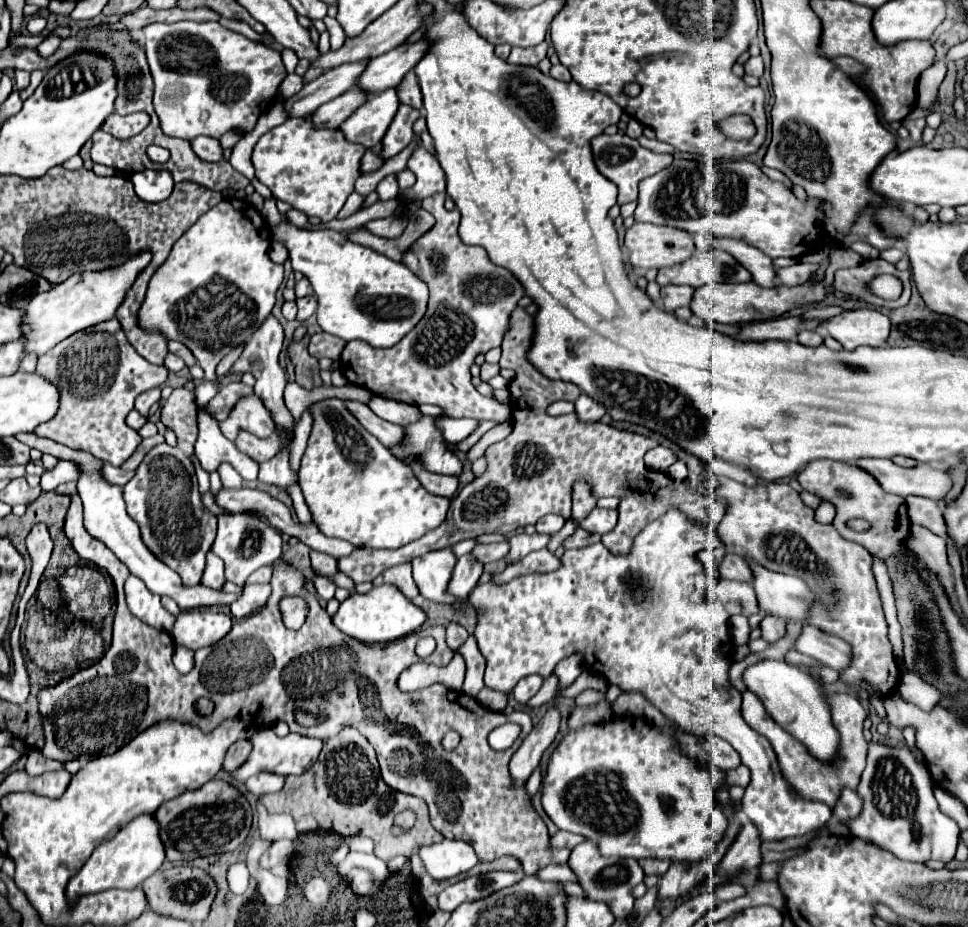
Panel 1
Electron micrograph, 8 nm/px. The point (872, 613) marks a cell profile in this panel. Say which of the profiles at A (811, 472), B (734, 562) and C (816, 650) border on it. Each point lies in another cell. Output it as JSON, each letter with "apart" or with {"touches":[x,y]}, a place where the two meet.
{"A":{"touches":[852,540]},"B":{"touches":[737,554]},"C":{"touches":[836,637]}}

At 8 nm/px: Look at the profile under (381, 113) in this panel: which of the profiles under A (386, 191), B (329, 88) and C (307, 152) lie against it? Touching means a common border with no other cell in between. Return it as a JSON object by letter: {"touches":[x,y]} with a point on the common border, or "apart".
{"A":"apart","B":"apart","C":{"touches":[351,141]}}

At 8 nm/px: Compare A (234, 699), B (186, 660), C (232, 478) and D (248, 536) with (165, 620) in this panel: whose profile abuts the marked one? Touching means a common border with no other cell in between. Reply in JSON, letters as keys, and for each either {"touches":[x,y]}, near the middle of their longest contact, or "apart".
{"A":{"touches":[134,614]},"B":"apart","C":"apart","D":"apart"}

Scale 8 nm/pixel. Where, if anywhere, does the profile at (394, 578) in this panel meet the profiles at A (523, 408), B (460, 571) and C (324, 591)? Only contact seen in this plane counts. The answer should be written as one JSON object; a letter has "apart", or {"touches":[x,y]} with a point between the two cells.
{"A":{"touches":[391,566]},"B":"apart","C":"apart"}

